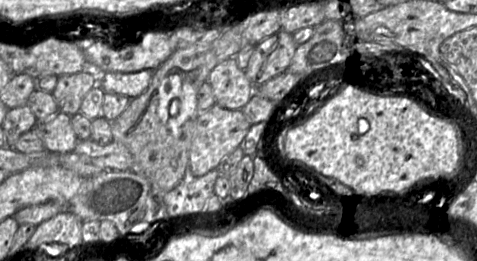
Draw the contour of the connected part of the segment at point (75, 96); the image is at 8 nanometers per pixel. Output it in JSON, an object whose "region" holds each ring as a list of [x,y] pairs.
{"region":[[[92,68],[58,76],[52,95],[59,111],[69,116],[80,113],[80,107],[85,95],[99,84],[99,73]]]}

